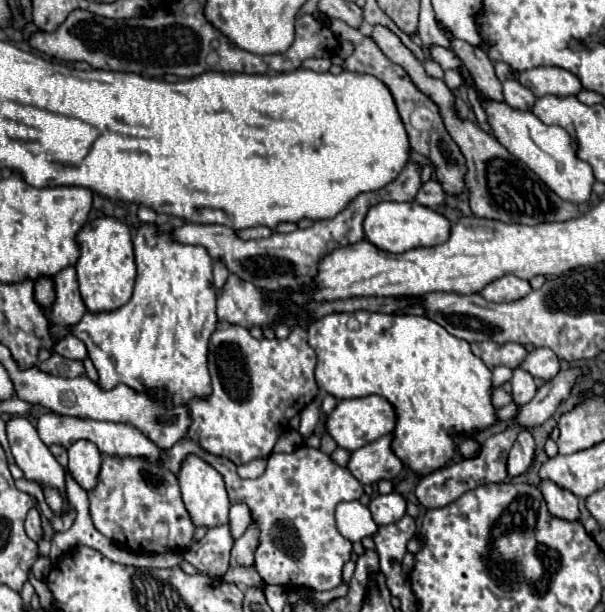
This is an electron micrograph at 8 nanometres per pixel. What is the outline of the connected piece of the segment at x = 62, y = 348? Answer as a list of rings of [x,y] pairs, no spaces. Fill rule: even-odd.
[[[70,334],[68,338],[62,338],[60,342],[56,342],[52,350],[54,350],[54,352],[58,352],[60,356],[64,356],[64,358],[78,360],[78,362],[82,362],[84,358],[88,358],[86,346],[84,346],[76,336],[72,336],[72,334]]]

